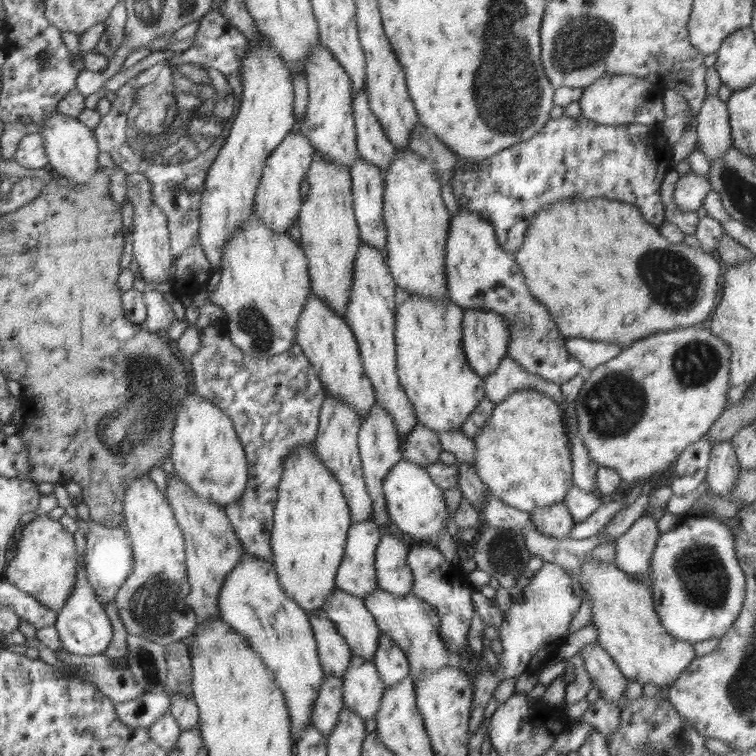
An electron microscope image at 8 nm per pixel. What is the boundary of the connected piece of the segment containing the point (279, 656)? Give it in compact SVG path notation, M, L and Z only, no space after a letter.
M246 552L225 579L218 608L220 619L230 624L234 631L242 633L272 671L276 685L286 697L292 742L298 741L300 729L312 723L310 711L324 678L308 613L282 591L272 560L258 559Z

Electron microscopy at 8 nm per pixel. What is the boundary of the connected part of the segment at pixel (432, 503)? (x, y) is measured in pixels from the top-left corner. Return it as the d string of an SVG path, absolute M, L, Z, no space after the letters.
M401 458L384 477L382 490L393 530L403 534L409 543L436 544L440 534L447 529L450 515L444 502L444 491L434 484L427 469Z

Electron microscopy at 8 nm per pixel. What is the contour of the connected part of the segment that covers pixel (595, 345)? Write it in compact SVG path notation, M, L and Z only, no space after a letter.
M570 338L565 340L565 350L576 357L583 366L583 373L587 375L600 364L605 364L625 348L620 344L592 342L584 338Z

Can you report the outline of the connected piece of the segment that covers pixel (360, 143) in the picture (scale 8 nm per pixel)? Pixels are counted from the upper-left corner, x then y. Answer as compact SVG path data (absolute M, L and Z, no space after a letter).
M360 87L360 91L353 98L352 107L358 155L364 158L364 161L376 165L382 172L386 171L394 159L396 149L369 108L366 87Z

